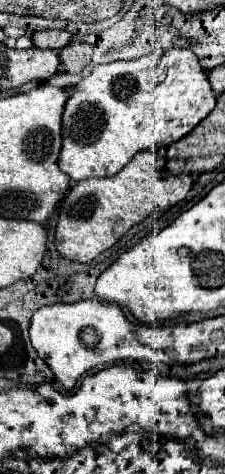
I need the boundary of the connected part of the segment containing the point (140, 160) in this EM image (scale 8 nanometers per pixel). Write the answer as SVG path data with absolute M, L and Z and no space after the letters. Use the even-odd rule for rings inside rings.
M155 151L137 153L119 173L103 179L79 181L69 189L59 209L59 221L55 229L57 251L79 263L91 263L99 253L113 247L133 225L141 223L155 209L167 211L185 199L193 185L189 173L171 175L165 171L165 157Z

